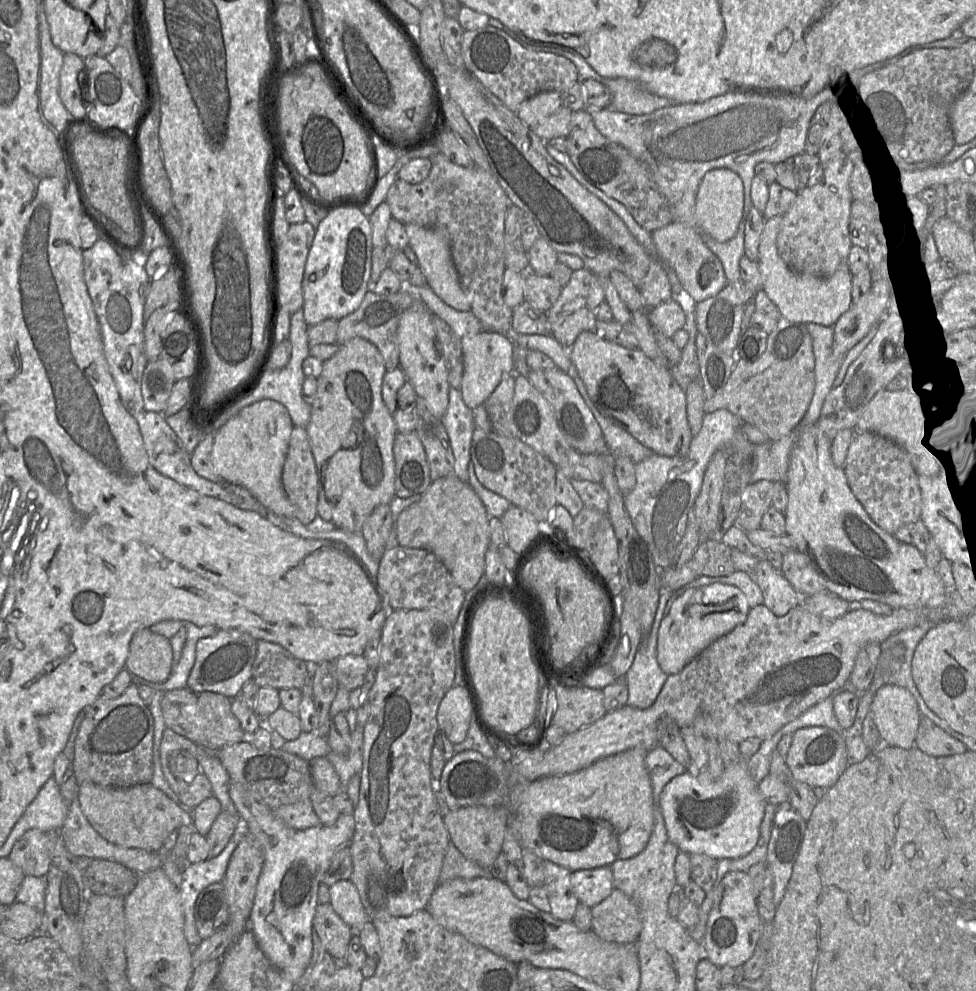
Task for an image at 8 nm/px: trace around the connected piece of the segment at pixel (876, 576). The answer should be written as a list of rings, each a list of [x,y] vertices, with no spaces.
[[[817,423],[801,424],[794,436],[786,481],[786,535],[796,543],[799,552],[811,557],[827,589],[852,604],[871,599],[893,609],[940,605],[948,587],[938,570],[927,565],[924,554],[917,547],[899,541],[873,521],[849,486],[844,468],[834,464],[830,452],[832,441],[819,430]]]

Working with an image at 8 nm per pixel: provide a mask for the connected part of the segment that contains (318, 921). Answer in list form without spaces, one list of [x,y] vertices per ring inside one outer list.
[[[331,903],[317,905],[313,929],[328,953],[339,959],[346,957],[352,929],[334,911]]]

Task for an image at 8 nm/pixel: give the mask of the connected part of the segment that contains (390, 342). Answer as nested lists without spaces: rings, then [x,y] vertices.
[[[402,288],[397,293],[379,295],[368,290],[359,308],[338,321],[336,343],[344,345],[353,338],[362,338],[372,343],[379,351],[386,371],[399,367],[397,327],[402,313],[410,308],[416,299],[409,288]]]

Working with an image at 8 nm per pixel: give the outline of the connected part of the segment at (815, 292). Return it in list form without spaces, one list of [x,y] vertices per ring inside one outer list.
[[[783,215],[764,221],[759,244],[759,266],[763,289],[776,305],[781,317],[794,323],[818,323],[833,326],[852,304],[852,274],[844,261],[829,277],[817,277],[793,271],[778,253],[776,239]]]

